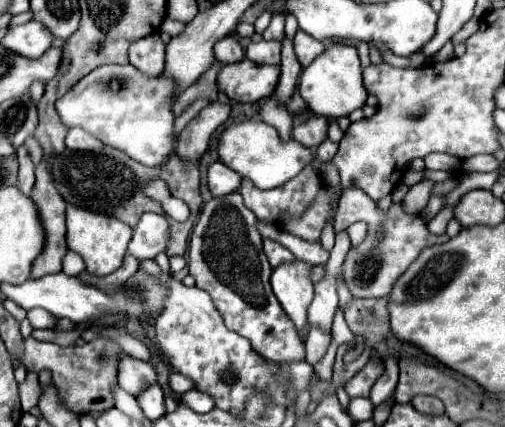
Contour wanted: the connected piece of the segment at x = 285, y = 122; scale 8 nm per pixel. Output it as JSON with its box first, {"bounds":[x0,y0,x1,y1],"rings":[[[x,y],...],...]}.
{"bounds":[260,99,292,141],"rings":[[[268,99],[260,109],[260,119],[268,121],[272,127],[276,127],[282,141],[292,141],[292,115],[284,107],[276,107],[272,99]]]}

